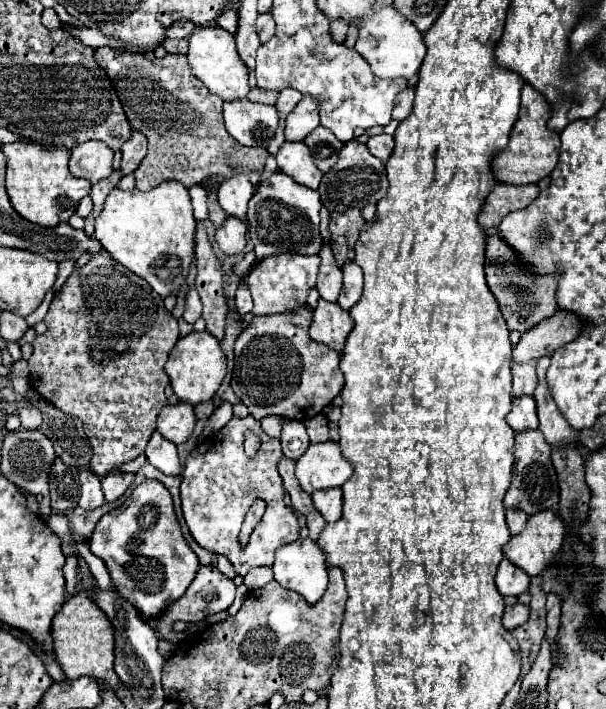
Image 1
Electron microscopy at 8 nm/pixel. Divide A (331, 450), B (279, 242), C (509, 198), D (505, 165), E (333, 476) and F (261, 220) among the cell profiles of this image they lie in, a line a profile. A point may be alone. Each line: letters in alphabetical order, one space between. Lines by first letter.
A E
B F
C
D

